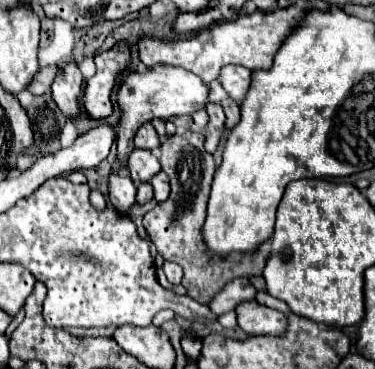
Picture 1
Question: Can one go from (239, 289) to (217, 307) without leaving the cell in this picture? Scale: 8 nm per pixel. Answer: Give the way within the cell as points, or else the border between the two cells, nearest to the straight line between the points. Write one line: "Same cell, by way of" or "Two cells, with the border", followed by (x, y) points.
Same cell, by way of (226, 295)

